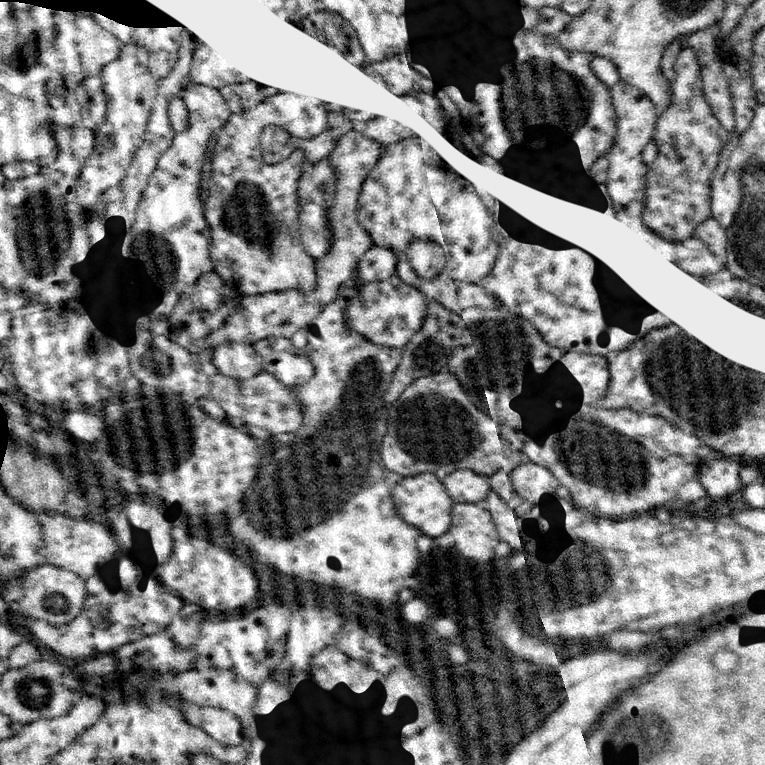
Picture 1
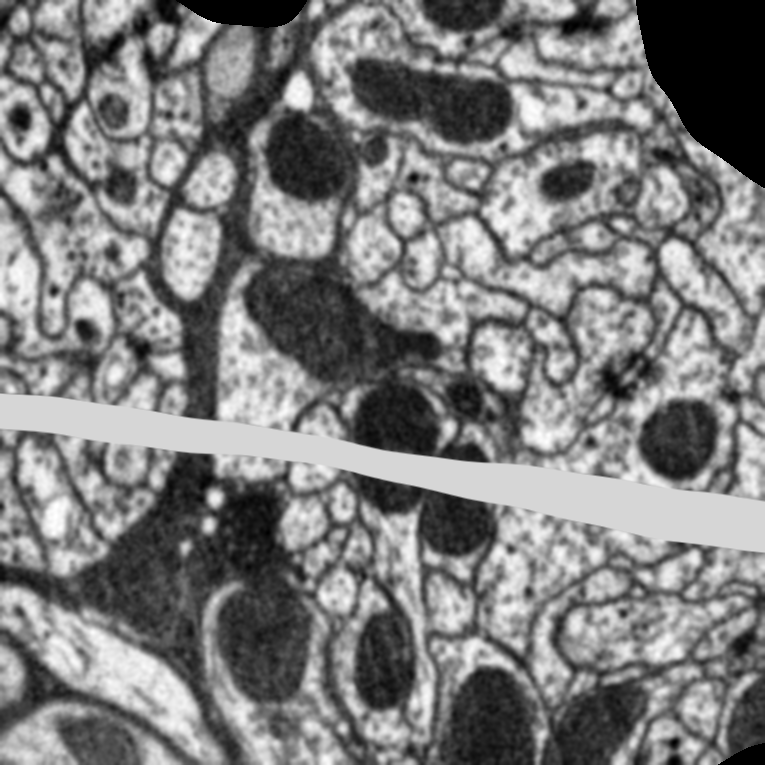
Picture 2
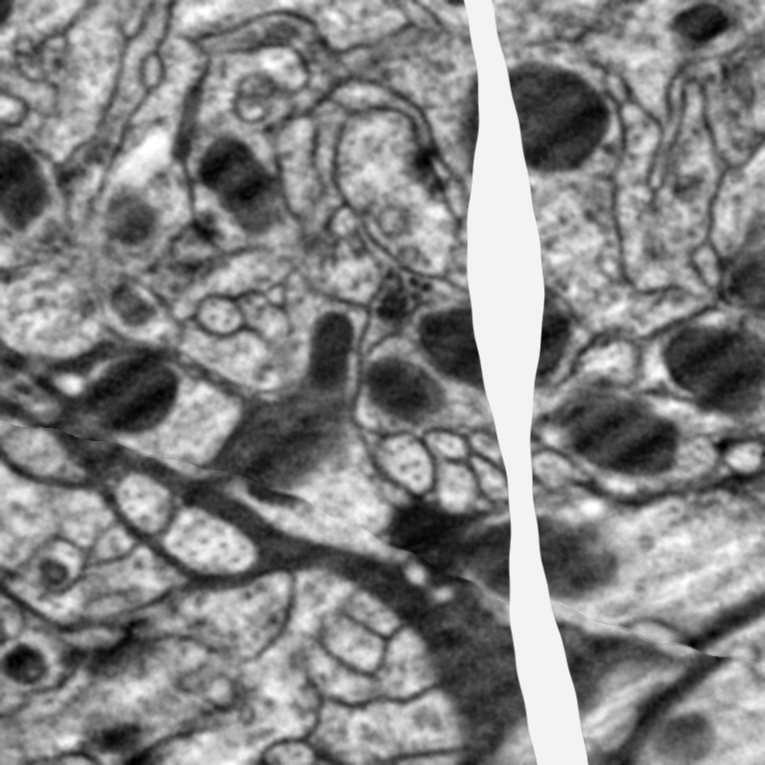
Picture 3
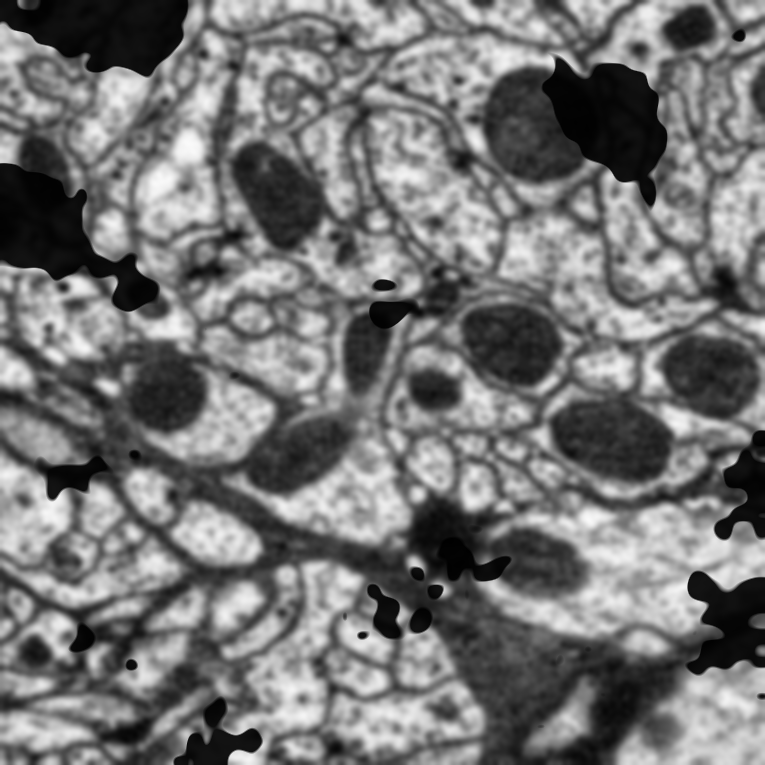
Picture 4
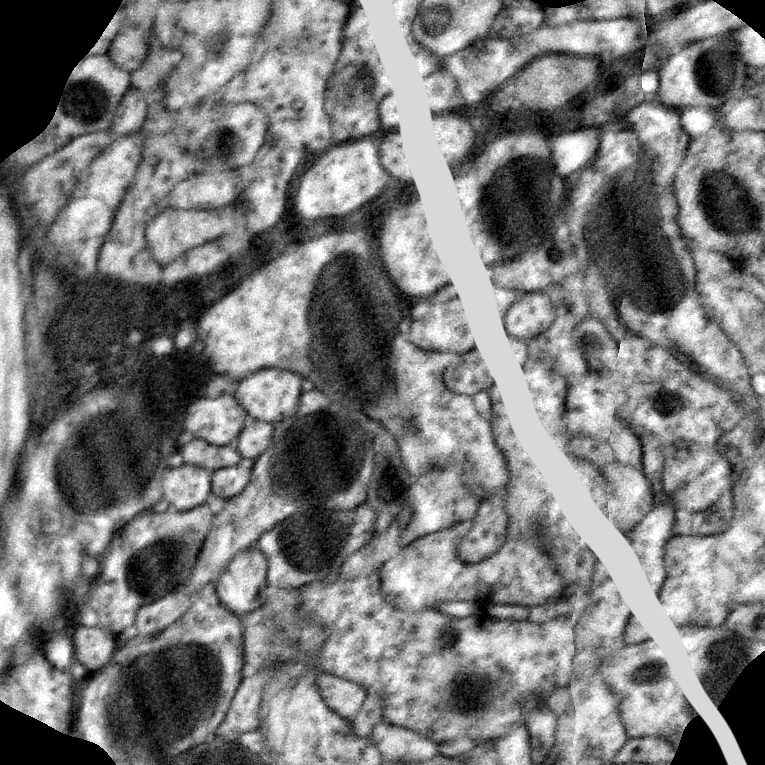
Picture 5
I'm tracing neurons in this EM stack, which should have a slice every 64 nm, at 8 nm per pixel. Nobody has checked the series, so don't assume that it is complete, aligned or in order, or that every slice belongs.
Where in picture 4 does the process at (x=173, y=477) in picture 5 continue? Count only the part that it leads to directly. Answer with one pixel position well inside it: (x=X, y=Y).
(x=548, y=473)

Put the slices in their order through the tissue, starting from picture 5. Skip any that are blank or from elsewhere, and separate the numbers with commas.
5, 2, 1, 3, 4

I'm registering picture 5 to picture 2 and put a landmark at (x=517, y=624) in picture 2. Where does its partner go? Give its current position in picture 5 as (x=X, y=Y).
(x=267, y=651)

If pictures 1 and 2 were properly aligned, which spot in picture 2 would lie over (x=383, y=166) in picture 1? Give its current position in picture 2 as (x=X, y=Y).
(x=625, y=293)

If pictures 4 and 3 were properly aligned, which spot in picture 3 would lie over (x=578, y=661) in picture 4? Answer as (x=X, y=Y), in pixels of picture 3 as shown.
(x=611, y=662)

